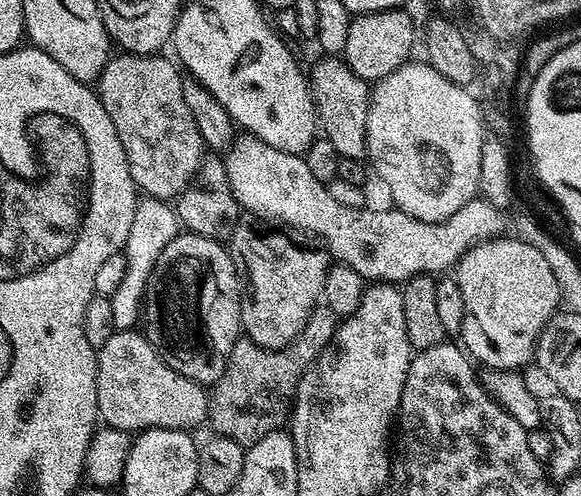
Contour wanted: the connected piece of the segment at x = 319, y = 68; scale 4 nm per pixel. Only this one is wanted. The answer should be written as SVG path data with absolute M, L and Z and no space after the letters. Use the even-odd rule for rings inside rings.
M321 57L313 67L313 75L311 71L308 76L308 81L313 88L313 103L317 106L319 127L324 138L329 139L331 145L335 145L341 157L364 160L370 84L358 77L341 57Z

